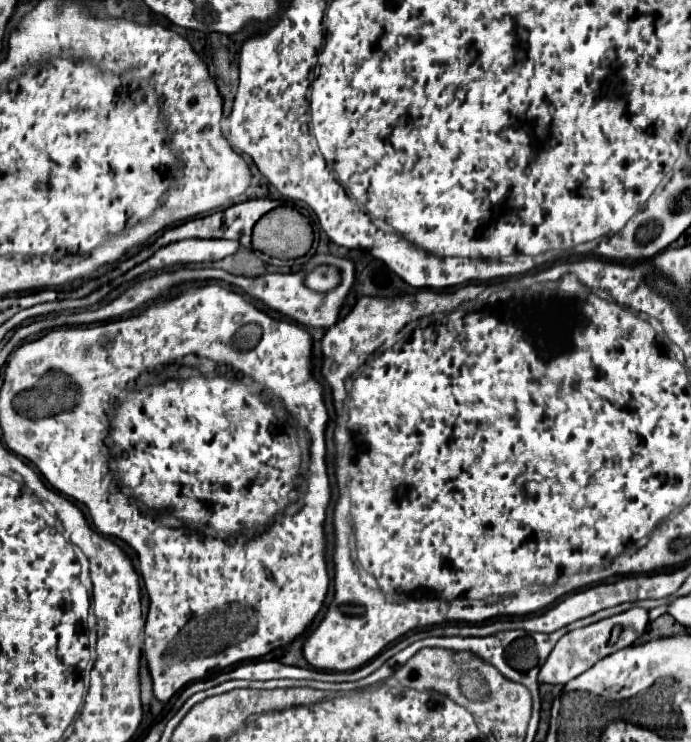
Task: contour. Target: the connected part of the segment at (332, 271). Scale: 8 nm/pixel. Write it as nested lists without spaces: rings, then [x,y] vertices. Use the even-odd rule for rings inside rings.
[[[318,265],[316,269],[312,269],[308,275],[306,275],[306,285],[312,289],[312,291],[332,291],[334,285],[338,285],[340,281],[340,271],[332,265]]]

